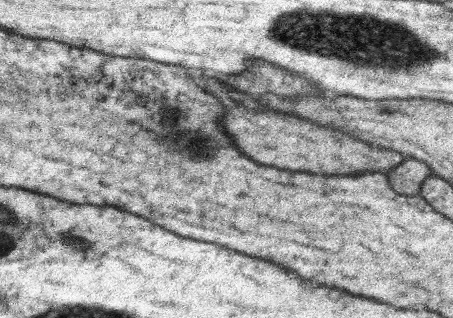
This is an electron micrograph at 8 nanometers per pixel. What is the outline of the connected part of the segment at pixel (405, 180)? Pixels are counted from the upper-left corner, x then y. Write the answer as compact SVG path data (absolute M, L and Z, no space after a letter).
M405 158L398 166L387 171L389 185L401 195L417 195L422 183L431 175L432 169L415 158Z

